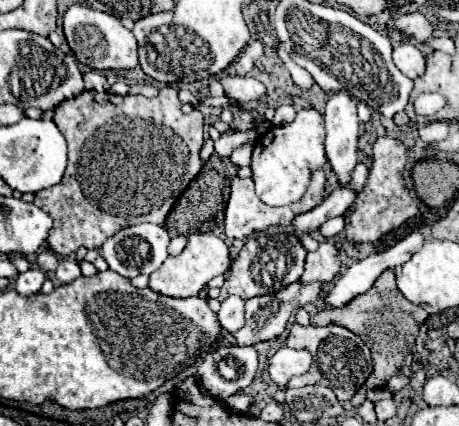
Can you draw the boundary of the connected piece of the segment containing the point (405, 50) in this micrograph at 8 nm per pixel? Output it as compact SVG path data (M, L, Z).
M412 43L396 45L394 53L392 53L392 59L394 59L394 65L410 79L416 79L424 73L424 55Z

